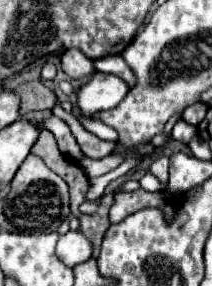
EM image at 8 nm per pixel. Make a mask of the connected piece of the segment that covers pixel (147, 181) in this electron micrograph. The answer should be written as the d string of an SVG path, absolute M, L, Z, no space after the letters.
M147 172L141 180L139 180L139 184L141 184L141 188L143 190L149 190L149 192L159 192L163 186L161 186L161 182L151 174L151 172Z

